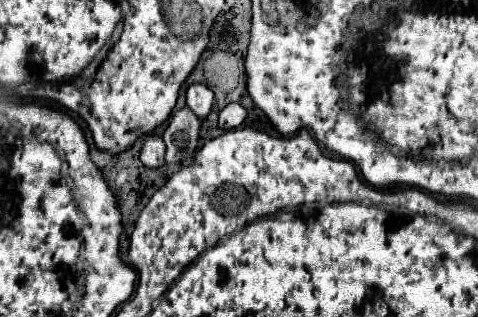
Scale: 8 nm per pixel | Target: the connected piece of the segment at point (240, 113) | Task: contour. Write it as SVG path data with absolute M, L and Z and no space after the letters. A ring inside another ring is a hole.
M237 102L227 104L219 114L219 128L223 128L223 130L237 128L243 124L245 118L247 118L247 110L241 104L237 104Z

